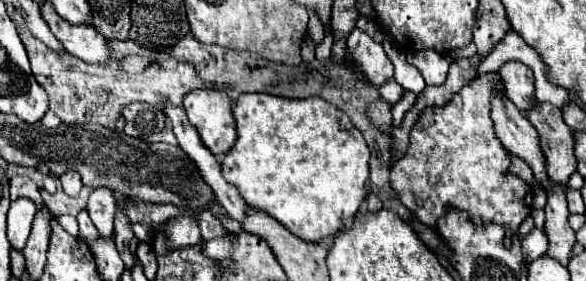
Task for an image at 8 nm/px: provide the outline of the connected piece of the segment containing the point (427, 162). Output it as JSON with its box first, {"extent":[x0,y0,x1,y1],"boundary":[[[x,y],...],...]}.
{"extent":[390,73,533,247],"boundary":[[[485,73],[473,79],[465,89],[461,89],[447,105],[427,109],[421,113],[417,125],[411,129],[411,145],[395,165],[390,169],[390,182],[393,191],[401,199],[401,203],[417,215],[421,223],[431,229],[437,229],[437,221],[447,215],[449,207],[457,211],[467,211],[469,217],[479,217],[483,223],[497,223],[507,229],[503,243],[509,247],[511,237],[517,233],[519,225],[533,211],[533,189],[523,183],[517,175],[507,171],[511,167],[511,153],[497,139],[495,123],[491,121],[491,99],[493,95],[505,97],[497,83],[501,81],[499,73]]]}

